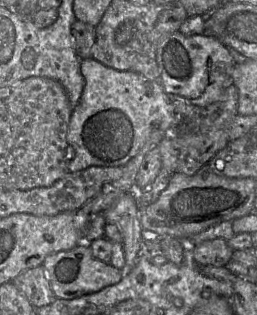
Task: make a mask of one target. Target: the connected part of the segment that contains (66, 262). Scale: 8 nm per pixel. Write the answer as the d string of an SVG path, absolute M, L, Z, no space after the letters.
M82 242L71 250L46 256L41 266L46 273L54 296L60 299L71 299L83 294L97 292L118 283L122 278L121 270L92 257L87 242Z

